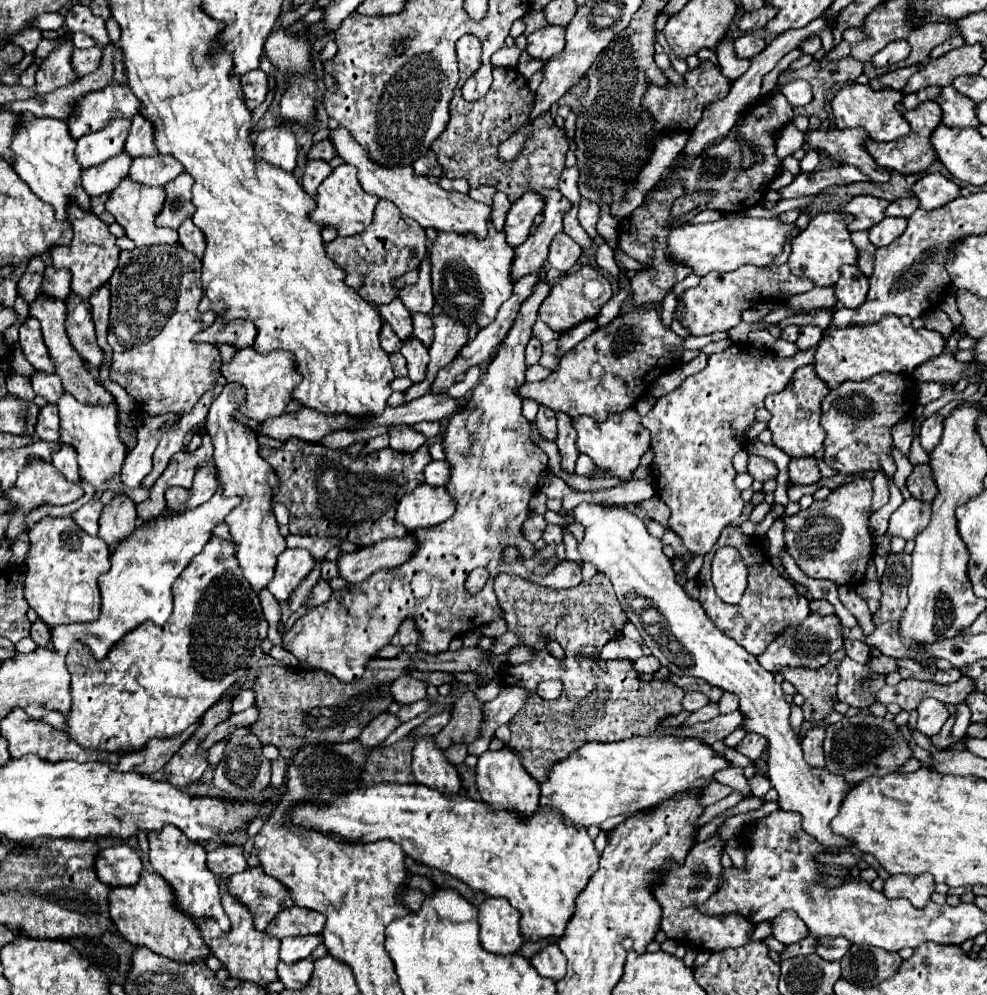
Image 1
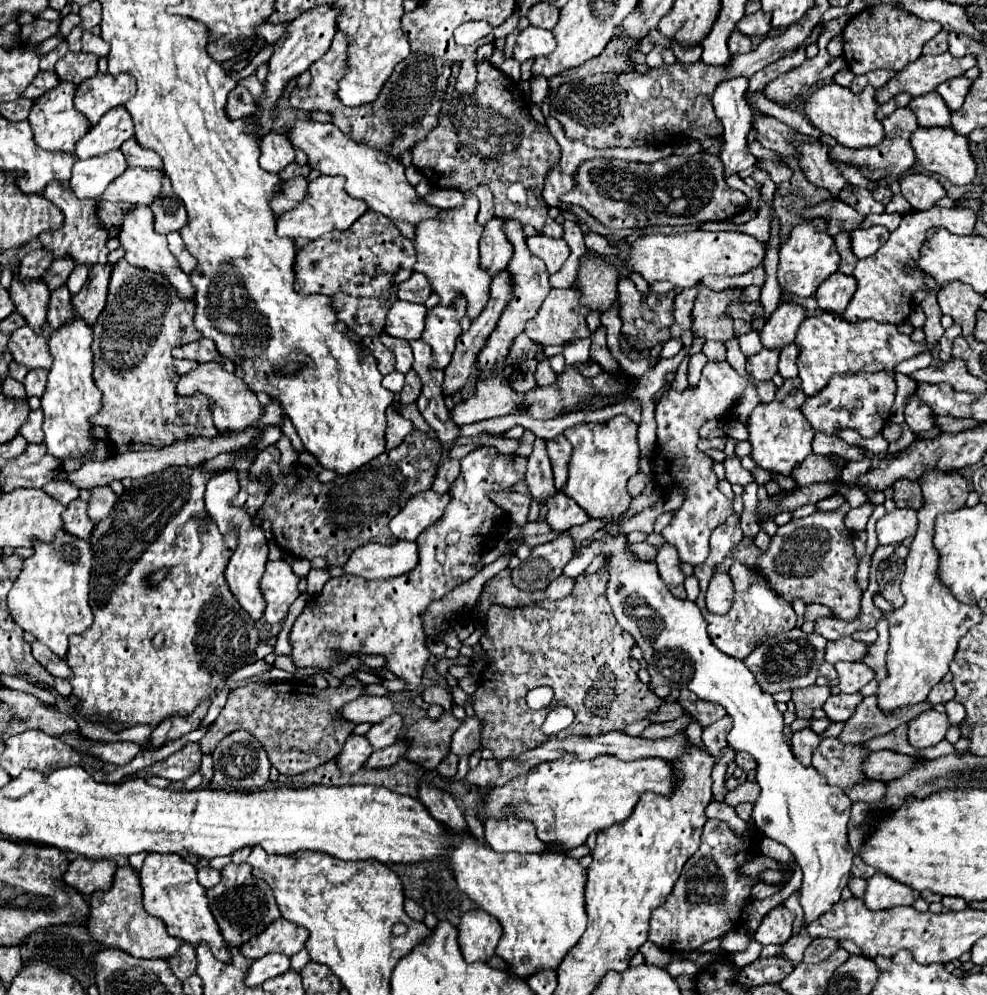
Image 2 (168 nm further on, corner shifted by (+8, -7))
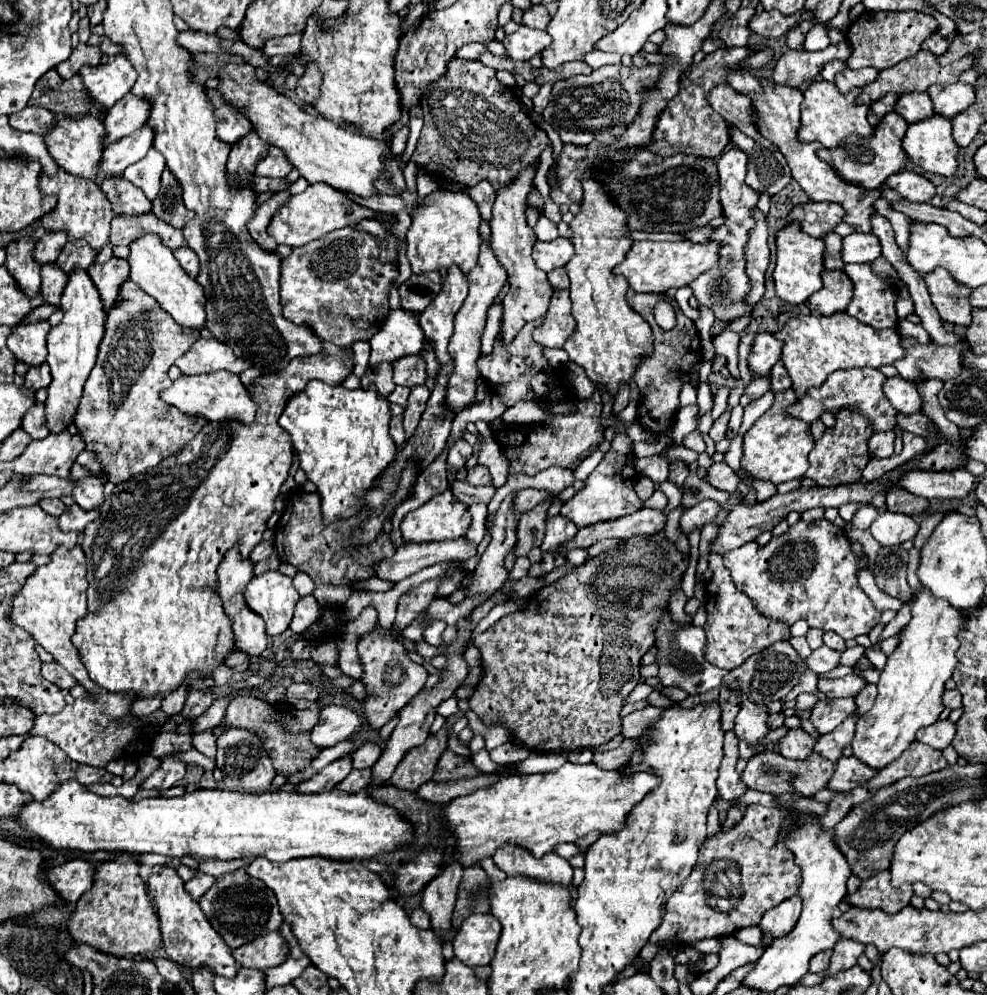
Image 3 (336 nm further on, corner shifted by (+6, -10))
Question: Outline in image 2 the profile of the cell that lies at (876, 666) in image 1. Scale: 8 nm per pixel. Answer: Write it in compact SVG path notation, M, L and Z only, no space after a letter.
M844 663L834 665L838 671L838 687L842 693L856 693L860 691L868 681L874 679L874 669L870 669L866 663Z

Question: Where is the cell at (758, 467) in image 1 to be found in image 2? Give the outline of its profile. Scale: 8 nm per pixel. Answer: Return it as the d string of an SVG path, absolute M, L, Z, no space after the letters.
M736 457L724 459L724 467L726 467L726 479L728 479L730 483L740 483L740 485L744 487L744 485L748 485L748 483L754 481L752 471L744 469L744 467L740 465L740 459L736 459Z

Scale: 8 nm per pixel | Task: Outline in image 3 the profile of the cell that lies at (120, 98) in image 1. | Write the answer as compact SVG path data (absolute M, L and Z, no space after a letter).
M122 54L108 58L98 66L84 64L80 68L80 76L92 102L96 106L104 106L106 110L128 94L136 82L136 72Z

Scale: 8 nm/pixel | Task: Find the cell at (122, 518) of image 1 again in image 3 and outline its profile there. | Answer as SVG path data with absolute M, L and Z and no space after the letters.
M86 476L86 478L80 478L76 480L76 486L74 486L74 502L84 508L84 510L90 510L90 508L98 508L104 500L104 484L100 478L96 476Z

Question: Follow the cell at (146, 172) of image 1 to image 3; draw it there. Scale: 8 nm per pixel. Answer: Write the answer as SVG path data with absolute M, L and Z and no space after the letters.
M124 176L104 180L102 190L110 200L116 216L140 216L140 214L148 214L152 208L144 192L134 184L130 184Z

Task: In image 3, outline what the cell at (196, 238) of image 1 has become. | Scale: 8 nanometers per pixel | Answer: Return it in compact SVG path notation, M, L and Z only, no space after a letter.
M178 248L178 250L174 252L174 256L176 256L176 260L180 262L180 266L186 270L186 274L188 274L190 278L196 278L196 276L198 276L198 272L200 272L198 256L196 256L196 252L194 252L192 248Z

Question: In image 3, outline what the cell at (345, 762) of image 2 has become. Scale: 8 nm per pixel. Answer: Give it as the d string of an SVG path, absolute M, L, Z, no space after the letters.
M350 756L334 760L332 764L328 764L324 770L314 774L312 778L300 782L296 786L296 792L328 792L338 782L342 782L350 770L352 770L352 758Z

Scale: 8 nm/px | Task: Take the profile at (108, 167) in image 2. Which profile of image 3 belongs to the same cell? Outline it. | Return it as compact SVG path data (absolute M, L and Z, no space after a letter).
M144 124L142 128L138 128L138 132L132 132L130 136L116 140L104 150L100 170L112 172L116 176L122 174L130 164L142 160L148 154L152 142L154 142L154 130L148 128L148 124Z

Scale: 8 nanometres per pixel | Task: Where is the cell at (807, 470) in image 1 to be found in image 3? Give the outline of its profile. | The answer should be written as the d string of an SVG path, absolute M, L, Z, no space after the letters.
M842 408L842 412L836 412L836 424L832 428L826 428L822 438L816 440L808 460L810 468L806 472L808 478L816 480L820 486L840 486L840 484L852 484L862 480L862 470L868 464L868 440L870 440L870 424L854 412L854 408Z

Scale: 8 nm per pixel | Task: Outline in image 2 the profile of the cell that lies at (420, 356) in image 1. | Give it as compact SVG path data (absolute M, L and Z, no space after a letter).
M410 369L410 373L406 375L406 383L404 383L402 391L400 391L400 403L408 405L408 403L416 401L416 399L418 399L418 395L420 395L420 391L422 391L420 377L416 375L416 371L414 371L414 369Z

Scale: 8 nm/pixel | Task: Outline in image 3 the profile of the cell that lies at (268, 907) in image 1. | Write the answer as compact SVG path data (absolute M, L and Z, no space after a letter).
M240 868L236 872L218 876L216 884L212 884L208 888L208 892L198 900L208 922L222 934L224 942L232 950L266 934L266 932L278 930L284 920L278 910L278 902L276 902L274 892L270 892L266 886L254 886L254 882L260 882L260 880L252 880L246 874L246 870Z

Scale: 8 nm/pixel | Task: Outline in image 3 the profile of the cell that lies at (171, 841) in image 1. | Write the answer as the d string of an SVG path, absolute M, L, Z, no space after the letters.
M154 866L148 878L148 894L154 900L160 918L162 944L170 960L186 968L210 968L214 974L224 978L234 978L238 974L240 964L232 958L230 946L222 940L222 936L210 926L198 902L184 890L184 880L170 866Z

